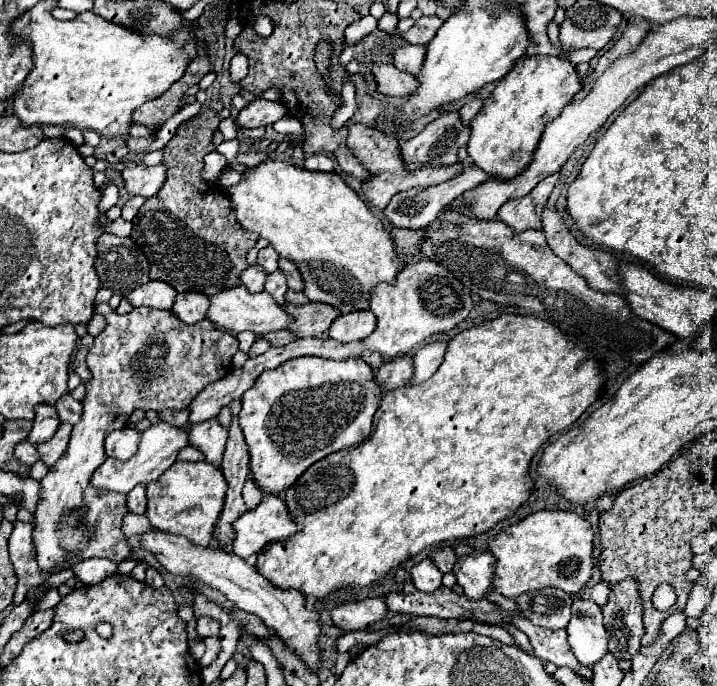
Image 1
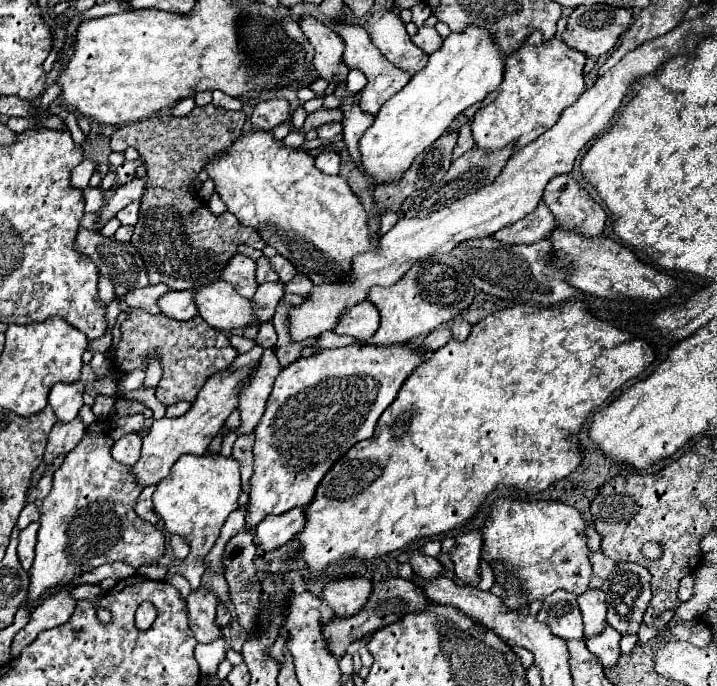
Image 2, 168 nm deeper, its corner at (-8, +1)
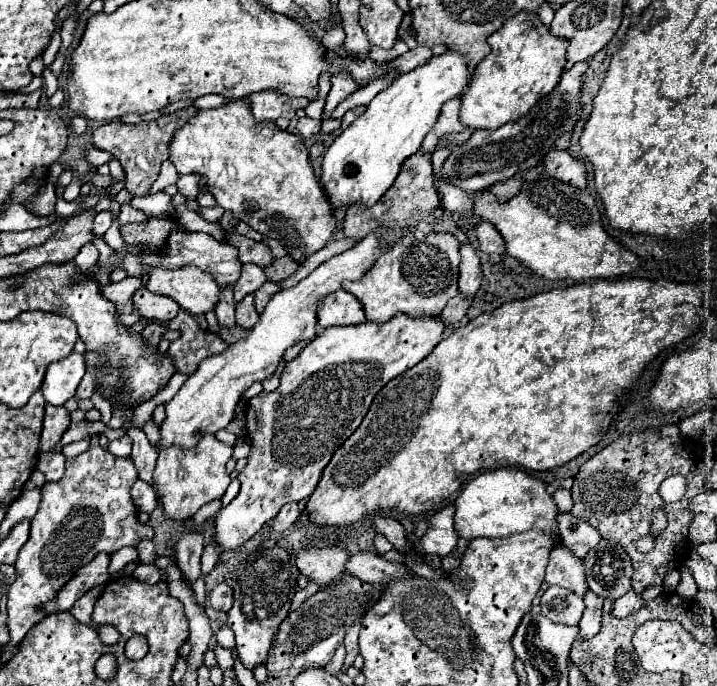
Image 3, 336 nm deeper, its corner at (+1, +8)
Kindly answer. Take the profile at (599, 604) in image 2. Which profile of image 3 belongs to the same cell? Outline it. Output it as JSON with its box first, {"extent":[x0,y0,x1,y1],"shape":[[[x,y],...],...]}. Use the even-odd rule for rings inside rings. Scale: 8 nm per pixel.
{"extent":[545,543,587,597],"shape":[[[559,543],[553,547],[551,559],[547,565],[547,575],[545,575],[547,583],[567,587],[569,591],[583,597],[587,591],[587,583],[585,583],[583,573],[585,573],[583,561],[579,557],[575,557],[565,543]]]}

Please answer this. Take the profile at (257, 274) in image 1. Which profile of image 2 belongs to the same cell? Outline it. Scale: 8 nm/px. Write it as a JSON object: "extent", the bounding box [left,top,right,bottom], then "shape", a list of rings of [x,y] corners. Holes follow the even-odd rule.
{"extent":[222,254,258,298],"shape":[[[236,254],[232,258],[232,262],[228,262],[228,268],[224,268],[224,276],[222,280],[232,282],[236,292],[244,298],[252,298],[256,288],[258,288],[258,280],[256,280],[256,262],[244,254]]]}

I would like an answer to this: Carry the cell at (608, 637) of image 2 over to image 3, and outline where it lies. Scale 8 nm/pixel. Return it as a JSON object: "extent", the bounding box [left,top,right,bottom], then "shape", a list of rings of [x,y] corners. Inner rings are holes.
{"extent":[579,589,603,641],"shape":[[[587,589],[585,593],[585,613],[583,613],[583,619],[581,619],[581,633],[579,633],[579,641],[581,639],[587,639],[587,637],[593,637],[595,633],[599,633],[599,627],[601,627],[601,609],[603,609],[603,599],[597,597],[591,589]]]}

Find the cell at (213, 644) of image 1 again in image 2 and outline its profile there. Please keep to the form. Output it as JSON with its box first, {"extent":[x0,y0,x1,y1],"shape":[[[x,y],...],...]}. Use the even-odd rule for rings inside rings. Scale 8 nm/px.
{"extent":[186,588,222,642],"shape":[[[198,588],[186,600],[188,614],[190,614],[190,628],[198,642],[214,642],[222,636],[222,630],[214,624],[218,600],[212,592]]]}

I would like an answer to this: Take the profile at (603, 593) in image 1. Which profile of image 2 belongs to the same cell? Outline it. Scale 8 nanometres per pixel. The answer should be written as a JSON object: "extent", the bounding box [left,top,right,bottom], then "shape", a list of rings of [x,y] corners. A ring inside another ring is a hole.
{"extent":[590,552,616,590],"shape":[[[602,552],[590,554],[590,562],[592,562],[592,580],[590,580],[590,588],[600,590],[600,588],[602,588],[602,582],[614,572],[616,562],[614,562],[614,560],[608,560]]]}

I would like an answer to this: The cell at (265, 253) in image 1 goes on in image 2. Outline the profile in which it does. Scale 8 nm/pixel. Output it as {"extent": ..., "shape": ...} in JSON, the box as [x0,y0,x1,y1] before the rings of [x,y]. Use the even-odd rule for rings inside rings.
{"extent":[256,256,278,284],"shape":[[[262,256],[260,260],[256,260],[256,280],[262,284],[262,282],[276,282],[278,280],[278,274],[276,270],[272,268],[270,264],[270,258]]]}

